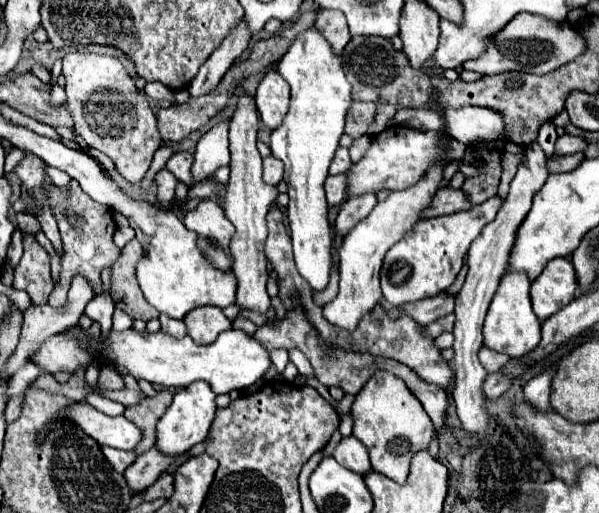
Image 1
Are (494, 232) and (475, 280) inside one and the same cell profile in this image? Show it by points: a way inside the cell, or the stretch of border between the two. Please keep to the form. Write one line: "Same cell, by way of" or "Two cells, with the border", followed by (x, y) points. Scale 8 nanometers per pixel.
Same cell, by way of (474, 270)

